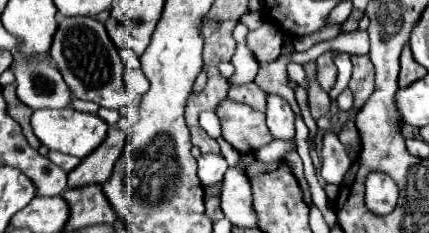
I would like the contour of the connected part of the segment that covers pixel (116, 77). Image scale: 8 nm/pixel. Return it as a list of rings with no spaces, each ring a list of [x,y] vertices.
[[[63,18],[59,32],[51,44],[51,60],[57,64],[63,80],[71,88],[71,94],[81,100],[91,100],[105,108],[123,108],[131,104],[131,98],[123,94],[123,64],[115,44],[105,32],[105,26],[95,18]]]

